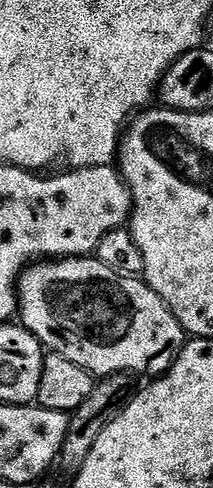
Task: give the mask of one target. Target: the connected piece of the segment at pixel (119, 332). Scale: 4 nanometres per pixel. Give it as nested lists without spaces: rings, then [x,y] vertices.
[[[69,256],[58,260],[40,262],[27,269],[18,285],[18,320],[23,327],[39,338],[40,343],[48,352],[57,352],[62,358],[70,358],[70,362],[78,362],[78,366],[82,366],[97,378],[113,376],[119,372],[131,372],[140,378],[143,378],[144,375],[148,375],[148,378],[163,376],[170,370],[170,366],[178,358],[178,354],[183,350],[186,343],[186,333],[178,322],[178,318],[174,318],[174,314],[166,306],[166,302],[162,302],[162,298],[158,294],[154,294],[152,287],[145,284],[143,279],[114,274],[114,270],[102,266],[100,260],[86,256]]]

